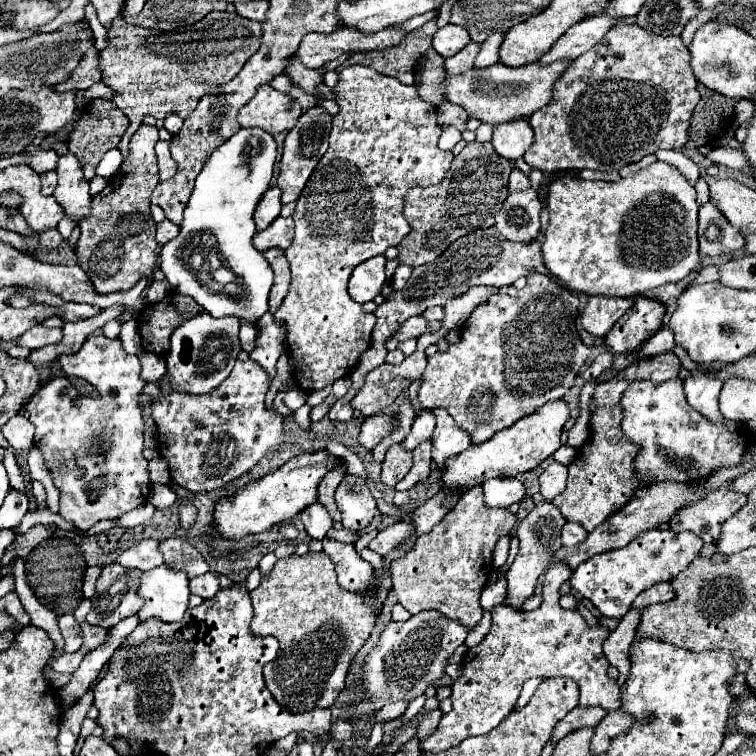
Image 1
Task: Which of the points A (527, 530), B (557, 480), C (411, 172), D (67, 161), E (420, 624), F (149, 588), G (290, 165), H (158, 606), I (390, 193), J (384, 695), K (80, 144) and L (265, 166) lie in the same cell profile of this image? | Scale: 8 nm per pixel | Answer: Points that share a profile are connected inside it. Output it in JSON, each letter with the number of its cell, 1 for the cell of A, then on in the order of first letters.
{"A":1,"B":2,"C":3,"D":4,"E":5,"F":6,"G":7,"H":6,"I":3,"J":5,"K":8,"L":9}

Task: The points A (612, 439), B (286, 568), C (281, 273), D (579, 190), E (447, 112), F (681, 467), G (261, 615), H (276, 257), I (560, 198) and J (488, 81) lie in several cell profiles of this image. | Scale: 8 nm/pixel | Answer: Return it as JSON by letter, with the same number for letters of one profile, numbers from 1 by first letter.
{"A":1,"B":2,"C":3,"D":4,"E":5,"F":6,"G":2,"H":3,"I":4,"J":7}

